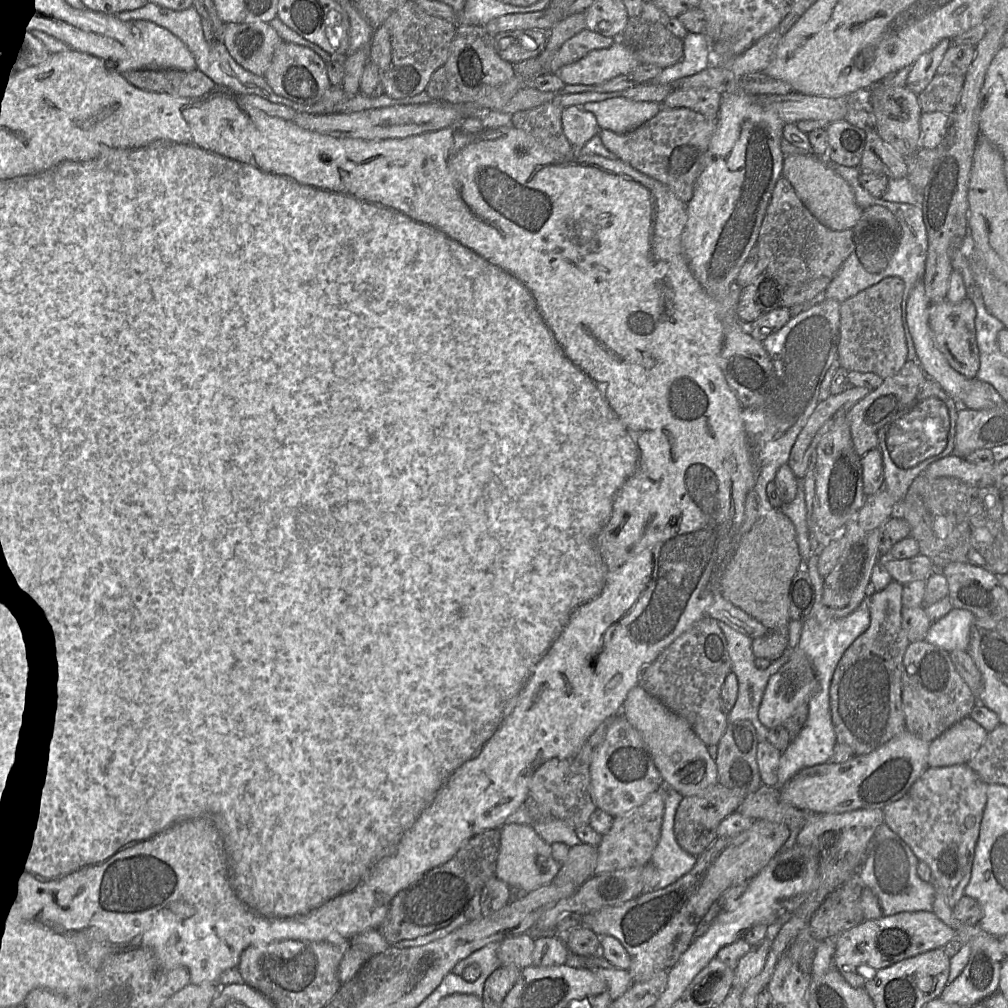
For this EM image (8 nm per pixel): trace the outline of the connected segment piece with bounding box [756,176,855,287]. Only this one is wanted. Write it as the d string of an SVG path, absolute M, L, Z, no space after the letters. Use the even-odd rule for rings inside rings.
M784 176L775 185L756 244L767 259L765 271L787 287L821 277L833 278L855 250L853 230L835 231L821 224Z

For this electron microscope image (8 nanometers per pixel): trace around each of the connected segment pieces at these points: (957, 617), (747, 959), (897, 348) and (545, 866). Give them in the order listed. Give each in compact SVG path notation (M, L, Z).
M952 608L948 614L931 623L924 641L947 652L966 651L975 616L967 610Z
M765 937L759 943L751 945L751 949L739 961L734 970L733 987L744 989L749 981L758 975L764 965L769 953L771 941Z
M888 277L859 292L840 305L840 341L838 362L847 371L874 373L882 379L897 374L907 361L907 342L901 317L904 283L899 277Z
M504 824L499 829L501 837L495 876L510 887L519 887L526 893L550 884L561 867L552 856L551 845L546 843L531 825Z

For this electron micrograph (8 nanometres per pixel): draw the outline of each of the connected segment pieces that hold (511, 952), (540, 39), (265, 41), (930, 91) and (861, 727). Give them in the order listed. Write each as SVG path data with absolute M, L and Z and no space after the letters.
M528 933L503 940L497 951L501 966L516 966L520 970L533 964L534 939Z
M541 30L507 31L493 36L498 55L516 64L538 56L547 43L548 33Z
M267 22L225 23L223 43L247 71L264 76L274 51L283 40Z
M935 74L926 88L919 93L918 100L921 111L927 112L944 112L950 115L954 112L959 95L964 83L964 76L955 74Z
M892 580L883 590L866 597L870 625L846 649L831 679L829 705L837 743L850 746L854 756L870 753L906 730L901 676L903 657L910 642L902 627L902 593L903 585Z

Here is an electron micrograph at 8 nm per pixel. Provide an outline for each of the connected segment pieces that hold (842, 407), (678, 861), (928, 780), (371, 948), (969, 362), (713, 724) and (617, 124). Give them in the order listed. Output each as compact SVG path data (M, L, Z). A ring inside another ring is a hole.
M852 387L840 394L830 395L819 402L800 431L788 459L788 465L797 479L803 479L811 457L816 458L817 446L832 424L872 390L866 387Z
M662 783L657 792L660 792L664 799L664 814L661 825L660 838L655 847L650 863L653 864L659 872L659 881L653 889L663 889L676 882L680 877L688 873L696 864L697 857L687 853L677 843L674 836L674 817L676 810L683 799L682 794L672 787Z
M967 763L927 767L904 796L882 809L884 822L889 828L911 848L919 861L928 864L932 874L932 883L936 889L941 889L951 908L954 908L964 896L964 890L971 878L974 851L987 801L988 785Z
M377 930L353 937L339 965L340 982L347 983L373 956L385 952L390 947L391 944Z
M968 297L958 303L945 299L932 303L929 308L929 326L938 349L949 365L968 379L976 378L980 366L975 319L976 308Z
M704 617L677 637L660 655L645 666L638 684L669 710L685 719L706 745L718 745L727 727L722 710L721 688L731 672L726 638L711 617Z
M618 97L587 103L583 109L595 115L601 130L623 134L638 128L657 115L662 109L662 104Z

